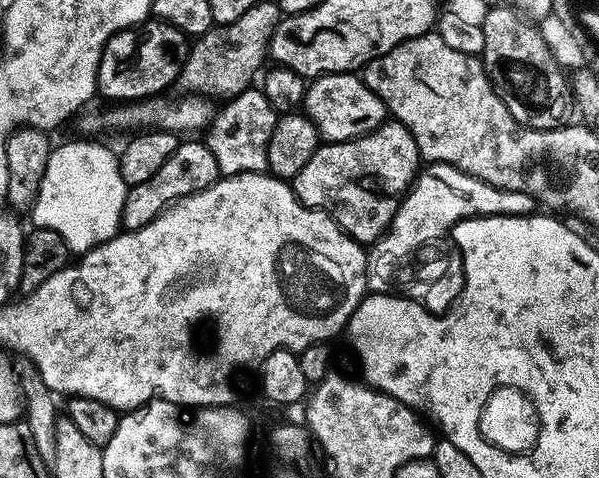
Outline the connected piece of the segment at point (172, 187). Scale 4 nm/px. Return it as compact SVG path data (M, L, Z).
M189 138L186 142L178 143L175 154L147 178L147 182L132 185L125 194L125 206L121 211L121 223L124 231L134 232L147 226L158 216L163 209L168 208L174 200L181 200L204 188L210 188L221 176L219 166L215 162L215 154L207 145L197 138Z

